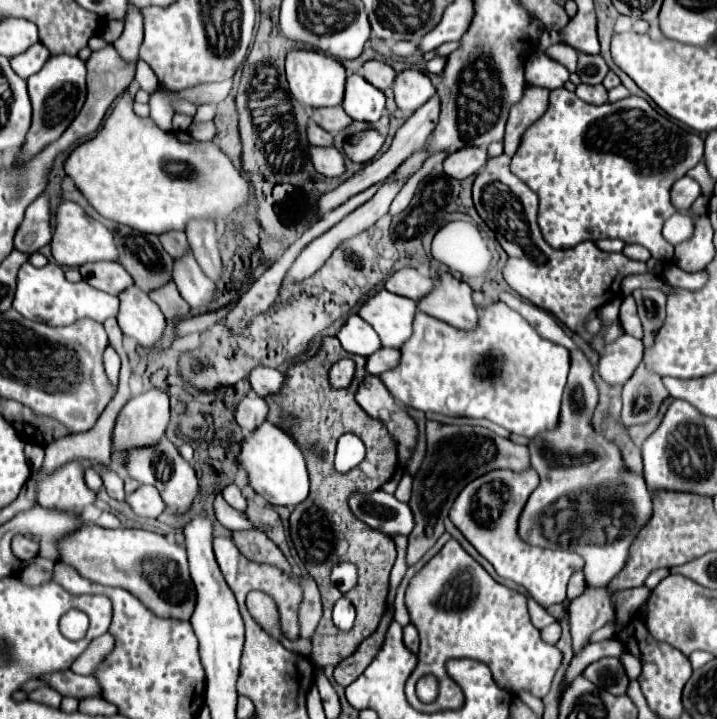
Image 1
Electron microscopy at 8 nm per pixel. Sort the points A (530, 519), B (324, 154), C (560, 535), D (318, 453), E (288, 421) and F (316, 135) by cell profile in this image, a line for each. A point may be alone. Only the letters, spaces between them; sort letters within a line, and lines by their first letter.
A C
B
D E
F

